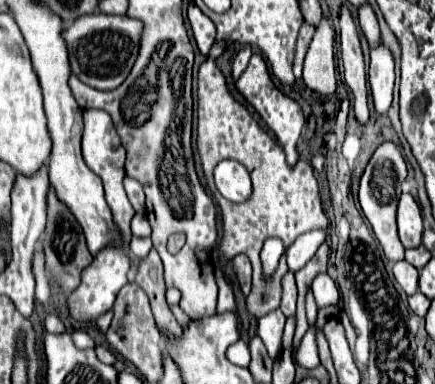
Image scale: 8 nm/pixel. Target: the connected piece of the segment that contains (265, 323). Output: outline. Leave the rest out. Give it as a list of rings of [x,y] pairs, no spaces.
[[[278,308],[258,320],[258,336],[264,340],[266,350],[272,358],[276,358],[280,352],[280,338],[282,338],[284,322],[286,322],[286,316]]]

